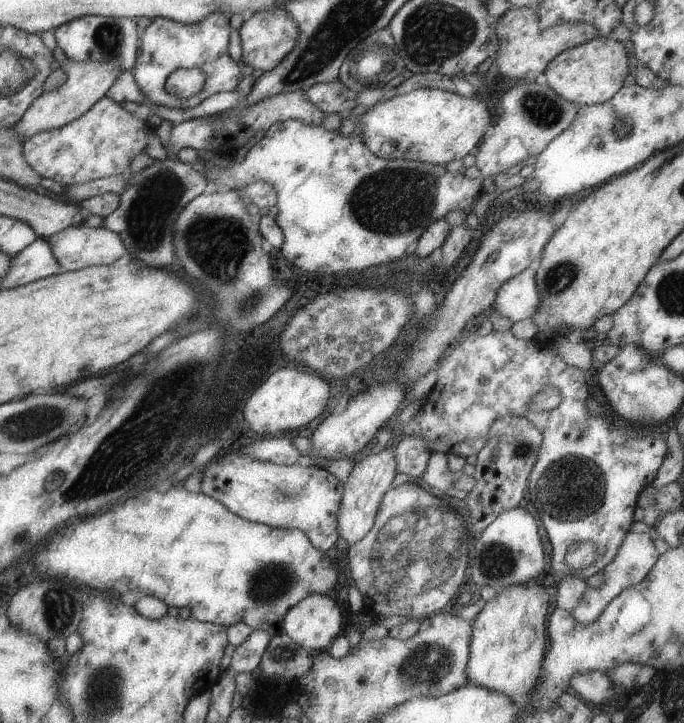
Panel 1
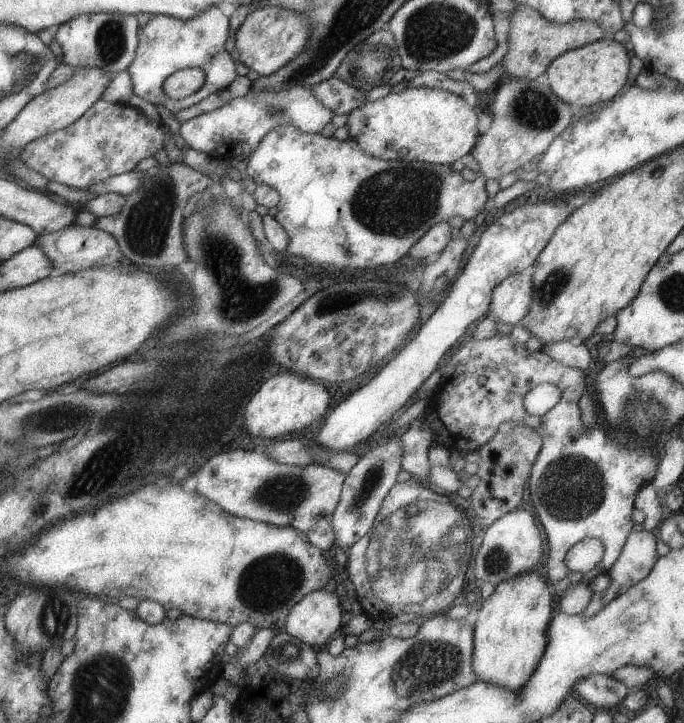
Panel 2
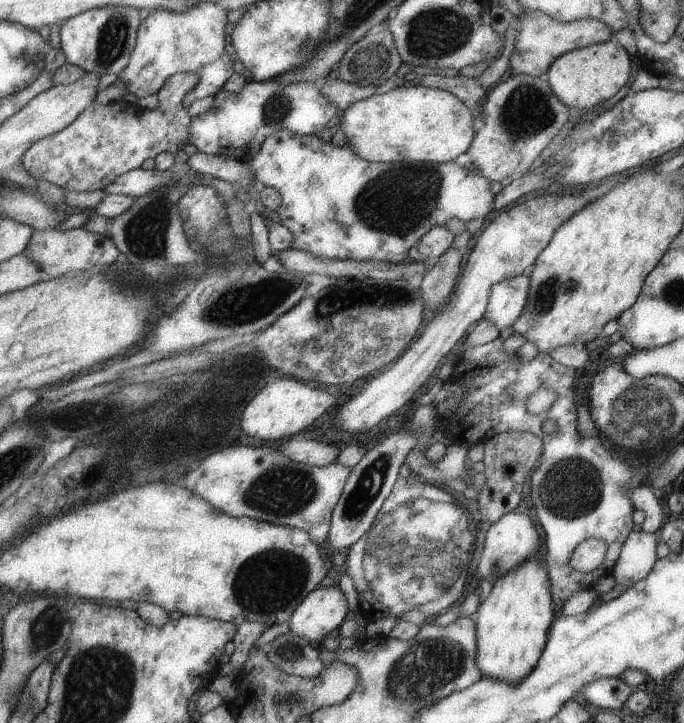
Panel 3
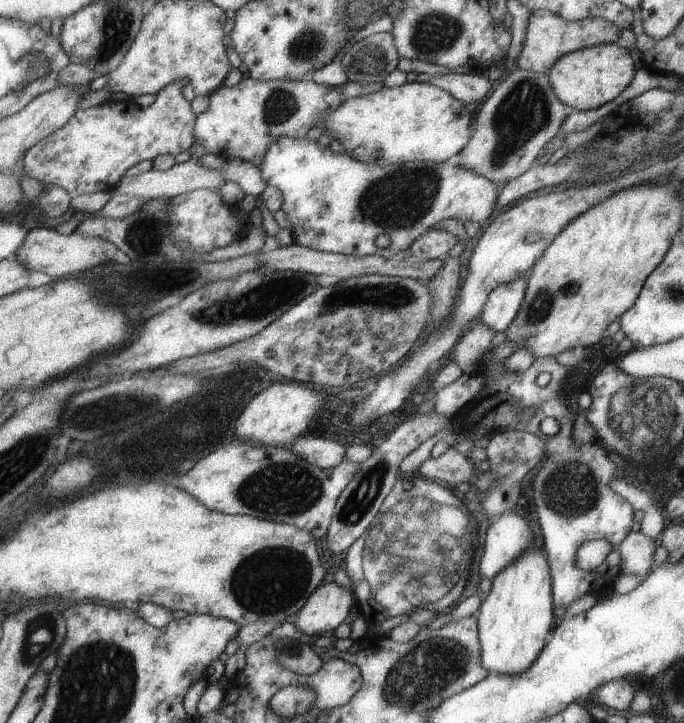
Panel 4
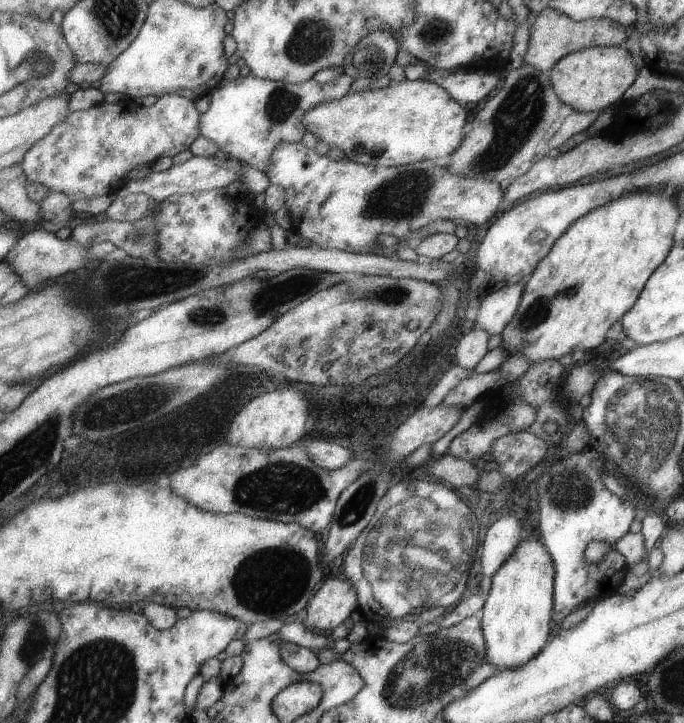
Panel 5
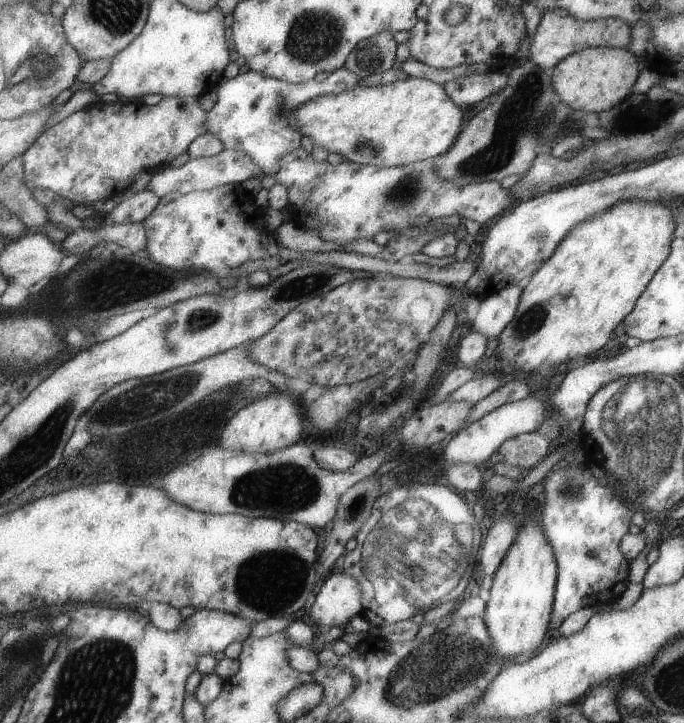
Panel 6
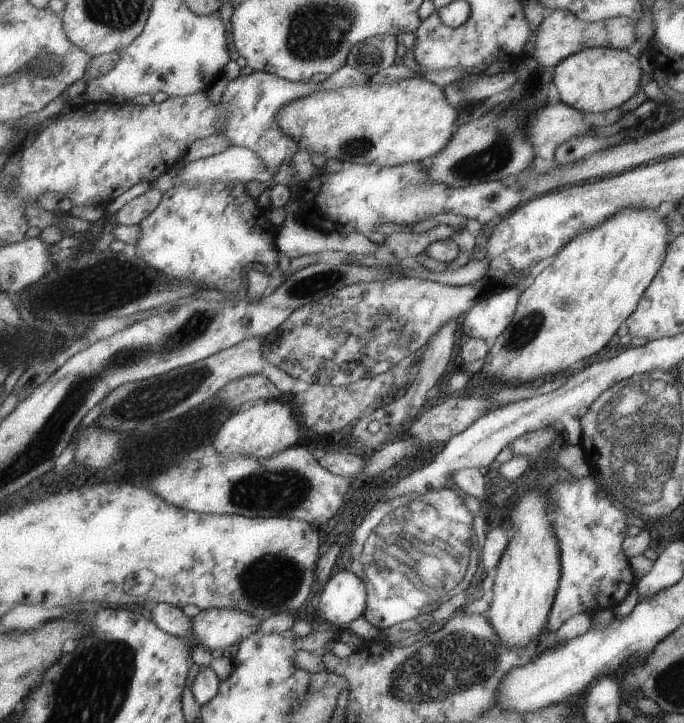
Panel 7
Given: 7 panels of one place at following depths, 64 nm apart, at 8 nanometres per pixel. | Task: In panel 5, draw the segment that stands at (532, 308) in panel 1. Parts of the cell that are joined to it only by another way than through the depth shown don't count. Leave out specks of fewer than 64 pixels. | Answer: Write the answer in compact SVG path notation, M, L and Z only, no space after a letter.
M519 280L487 292L480 301L474 326L484 330L489 336L500 334L503 327L511 320L520 301L525 282Z

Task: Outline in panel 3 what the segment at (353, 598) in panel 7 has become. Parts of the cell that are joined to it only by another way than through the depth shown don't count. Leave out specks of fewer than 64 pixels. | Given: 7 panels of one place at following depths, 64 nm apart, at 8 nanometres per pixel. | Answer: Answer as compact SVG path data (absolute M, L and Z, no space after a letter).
M319 586L290 614L290 633L318 646L325 636L336 633L347 611L346 598L338 586Z

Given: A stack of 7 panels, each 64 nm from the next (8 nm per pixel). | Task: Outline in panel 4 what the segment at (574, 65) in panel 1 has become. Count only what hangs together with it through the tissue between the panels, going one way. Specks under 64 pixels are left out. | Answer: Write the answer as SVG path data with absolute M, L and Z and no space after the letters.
M598 44L561 56L548 70L548 80L555 96L577 111L599 108L609 101L618 101L618 95L629 85L635 70L629 51L615 44Z

